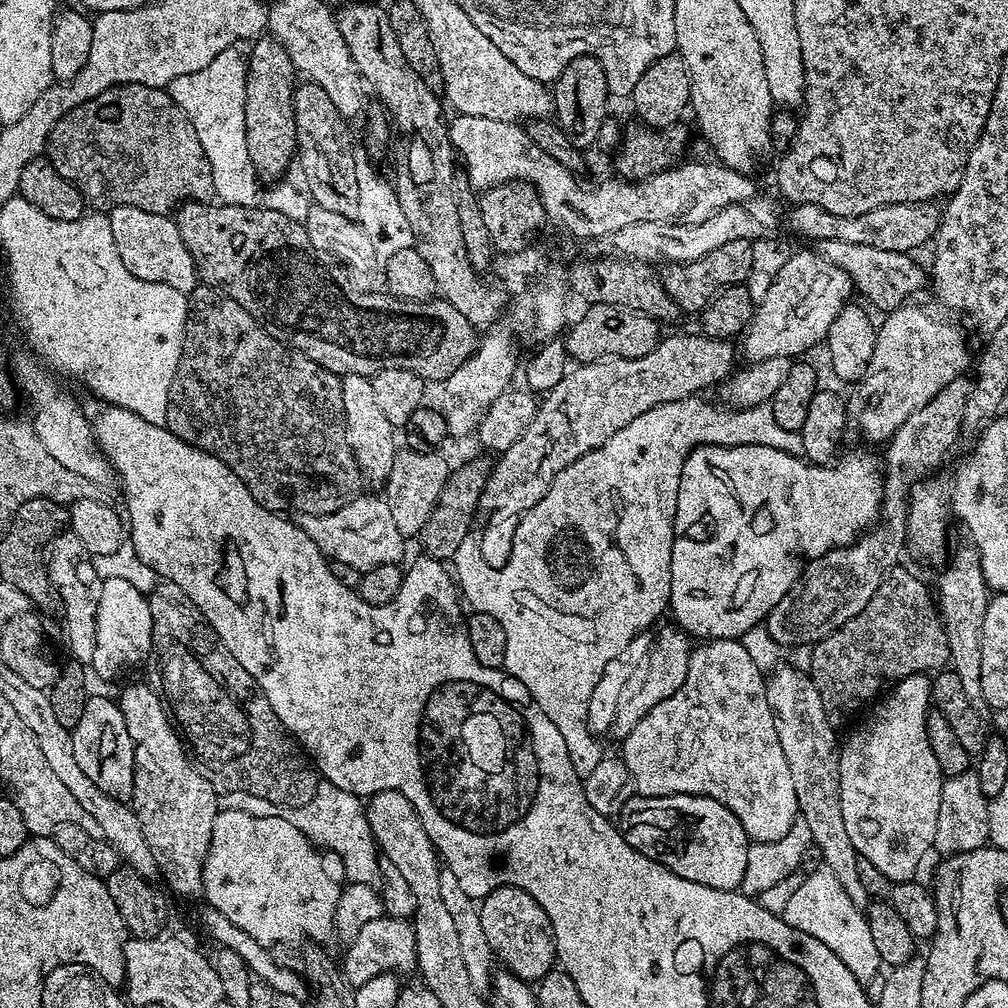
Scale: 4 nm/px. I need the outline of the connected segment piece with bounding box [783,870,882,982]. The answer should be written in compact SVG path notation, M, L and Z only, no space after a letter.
M821 870L805 875L802 886L791 896L786 905L784 921L822 942L822 946L830 946L846 970L854 974L861 982L865 982L881 971L880 955L874 946L874 937L870 935L868 917L854 902L850 902L850 894L842 888L842 882L833 872Z

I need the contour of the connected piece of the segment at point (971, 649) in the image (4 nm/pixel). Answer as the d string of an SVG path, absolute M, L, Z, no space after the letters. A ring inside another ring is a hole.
M975 546L958 549L953 556L951 553L942 571L944 573L940 576L938 611L944 621L946 642L950 642L950 671L962 678L962 686L970 702L974 702L974 710L984 714L989 711L989 707L984 701L982 686L982 622L986 618L990 589L980 565L979 550Z

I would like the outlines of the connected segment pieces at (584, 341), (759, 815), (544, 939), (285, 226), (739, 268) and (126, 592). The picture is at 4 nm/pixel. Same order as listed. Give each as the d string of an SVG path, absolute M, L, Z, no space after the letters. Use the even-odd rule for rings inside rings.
M588 304L580 321L567 329L568 355L573 361L613 360L614 358L642 358L655 350L662 339L661 325L642 312L609 304Z
M708 640L695 649L690 660L690 670L686 674L686 682L670 698L658 702L634 726L634 730L622 741L622 759L632 775L632 787L641 796L709 796L722 806L726 806L742 822L742 830L746 830L749 841L758 843L770 843L780 839L790 830L798 821L800 807L798 806L798 794L794 794L794 778L790 778L790 766L786 762L786 754L782 754L782 742L778 742L778 730L776 729L776 719L772 713L772 707L768 701L768 685L766 676L755 665L754 658L743 648L740 640Z
M509 884L504 888L496 888L478 904L482 918L482 930L486 934L486 942L490 942L493 957L500 960L505 969L513 972L518 978L529 982L539 982L553 971L556 959L556 936L552 933L550 918L546 918L546 910L526 894L526 890L515 888Z
M185 202L175 209L174 212L176 225L182 234L182 242L186 242L186 246L193 256L199 279L207 287L215 288L223 292L225 296L229 296L234 302L238 302L238 306L242 306L242 310L246 310L246 314L250 314L256 320L257 325L262 326L263 331L267 332L268 335L276 340L283 340L289 348L293 348L295 352L301 352L306 358L318 362L318 366L330 370L334 375L343 378L350 374L362 374L371 378L382 370L397 368L398 370L410 370L414 374L421 376L426 382L432 382L432 380L443 382L448 380L460 366L475 354L478 345L477 329L472 327L469 320L462 318L462 314L458 314L458 310L454 310L454 306L450 306L448 301L443 298L433 298L420 303L418 301L400 300L398 297L376 290L369 295L372 297L365 304L360 304L355 308L346 297L339 296L330 285L324 284L319 270L316 269L315 262L312 261L314 256L309 251L310 238L306 234L303 223L294 219L287 211L279 212L276 208L263 208L263 206L247 208L246 206L221 203L217 203L215 205L216 208L208 207L212 206L204 202Z
M735 240L726 242L726 246L718 246L718 250L710 250L710 254L706 254L694 262L665 263L662 268L662 279L666 286L666 294L670 294L670 298L676 303L676 307L681 313L699 314L722 289L745 283L752 276L753 266L753 241Z
M110 578L104 581L102 586L102 598L98 598L98 635L94 641L94 658L92 659L91 671L96 671L100 680L116 680L127 668L140 664L144 659L149 659L152 652L152 619L150 618L150 606L148 596L138 590L130 582L122 578Z

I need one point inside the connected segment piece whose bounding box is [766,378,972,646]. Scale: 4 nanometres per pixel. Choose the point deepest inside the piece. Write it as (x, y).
(834, 588)

